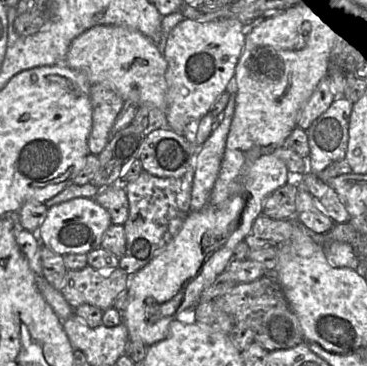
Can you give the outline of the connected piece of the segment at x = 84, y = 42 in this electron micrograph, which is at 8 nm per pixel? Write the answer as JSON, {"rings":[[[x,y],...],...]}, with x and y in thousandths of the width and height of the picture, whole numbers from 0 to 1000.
{"rings":[[[262,68],[226,87],[191,123],[180,178],[218,194],[251,230],[281,230],[313,246],[330,268],[409,292],[406,347],[455,350],[452,191],[458,172],[428,120],[387,90],[319,68]]]}

